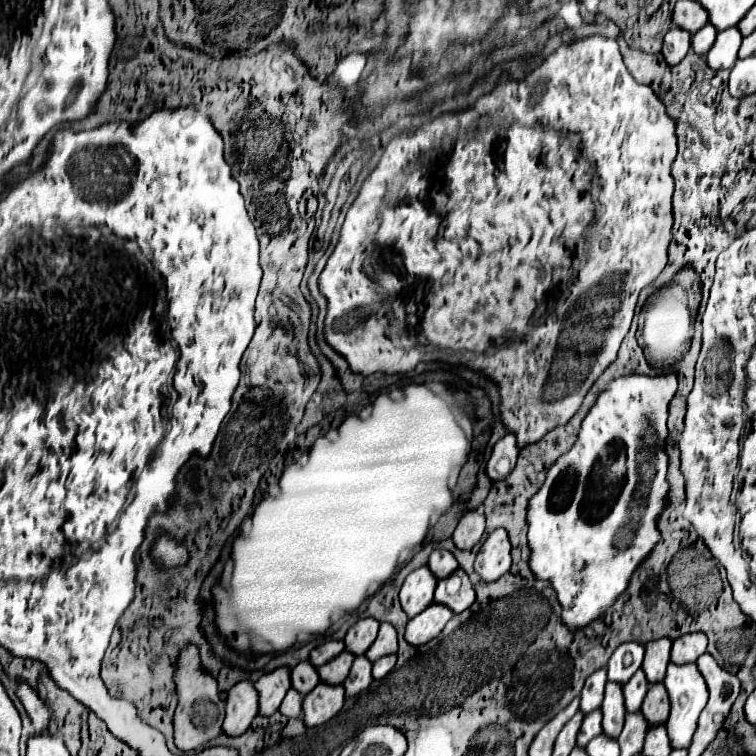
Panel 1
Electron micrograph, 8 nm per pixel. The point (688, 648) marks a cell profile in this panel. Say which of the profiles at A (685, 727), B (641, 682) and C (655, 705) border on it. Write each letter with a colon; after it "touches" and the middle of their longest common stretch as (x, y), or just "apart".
A: touches (681, 664)
B: apart
C: apart

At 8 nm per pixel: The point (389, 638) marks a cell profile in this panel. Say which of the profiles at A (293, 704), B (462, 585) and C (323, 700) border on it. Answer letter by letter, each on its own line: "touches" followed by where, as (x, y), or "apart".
A: apart
B: apart
C: apart

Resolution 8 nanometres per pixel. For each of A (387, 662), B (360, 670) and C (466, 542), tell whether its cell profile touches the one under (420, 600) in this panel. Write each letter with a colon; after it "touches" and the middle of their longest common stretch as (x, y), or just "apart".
A: apart
B: apart
C: apart

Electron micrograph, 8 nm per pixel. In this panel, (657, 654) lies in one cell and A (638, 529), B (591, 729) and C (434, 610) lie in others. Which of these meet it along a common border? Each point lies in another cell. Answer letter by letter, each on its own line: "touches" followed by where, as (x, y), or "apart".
A: apart
B: apart
C: apart

